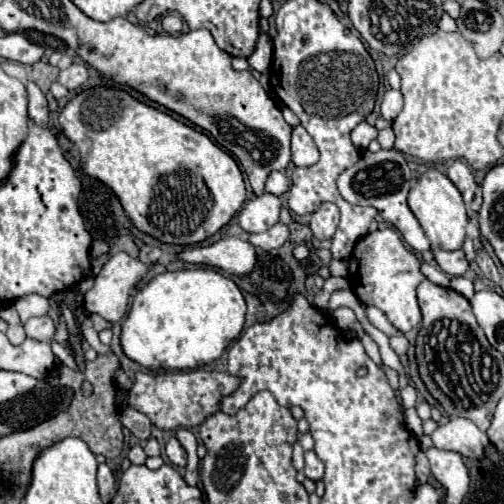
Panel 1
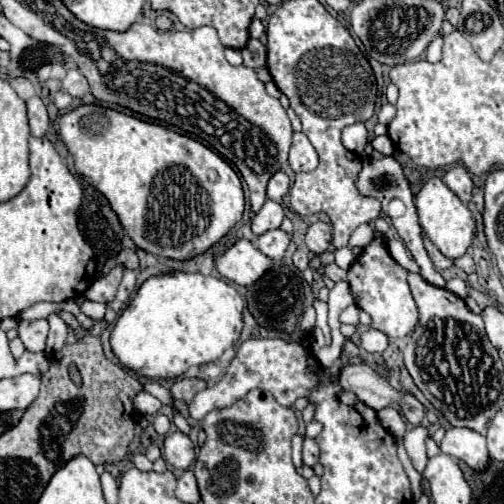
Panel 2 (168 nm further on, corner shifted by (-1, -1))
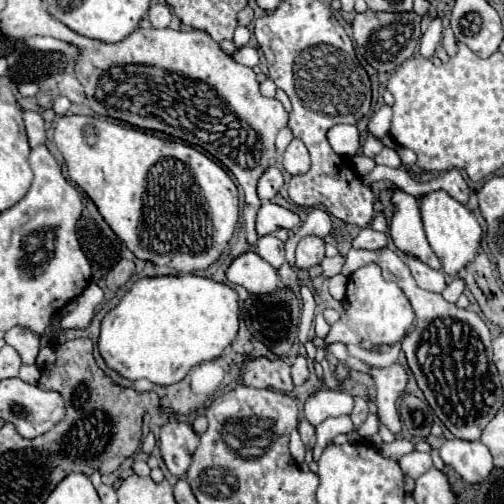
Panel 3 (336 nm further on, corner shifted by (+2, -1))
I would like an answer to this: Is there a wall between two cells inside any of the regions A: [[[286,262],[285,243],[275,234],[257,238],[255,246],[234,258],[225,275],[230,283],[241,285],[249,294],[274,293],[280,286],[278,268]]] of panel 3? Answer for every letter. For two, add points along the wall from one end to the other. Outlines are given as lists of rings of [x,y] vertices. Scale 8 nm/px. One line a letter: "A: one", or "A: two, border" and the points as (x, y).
A: two, border (252, 248), (264, 259), (277, 269)

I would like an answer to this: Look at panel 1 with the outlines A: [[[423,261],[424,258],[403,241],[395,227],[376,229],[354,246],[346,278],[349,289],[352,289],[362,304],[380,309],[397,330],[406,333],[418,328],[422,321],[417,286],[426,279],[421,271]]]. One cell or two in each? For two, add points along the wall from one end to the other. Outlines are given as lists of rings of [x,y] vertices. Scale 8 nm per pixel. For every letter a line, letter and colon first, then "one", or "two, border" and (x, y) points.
A: one

